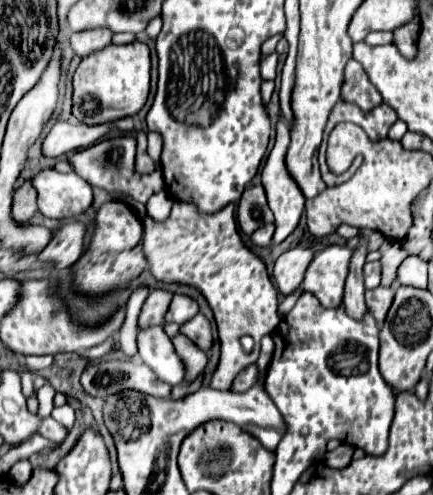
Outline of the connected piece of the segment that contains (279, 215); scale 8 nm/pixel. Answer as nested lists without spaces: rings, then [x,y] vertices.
[[[279,120],[277,122],[277,142],[267,158],[267,164],[263,168],[263,188],[267,192],[267,202],[269,202],[269,208],[273,210],[275,214],[275,236],[273,236],[273,244],[279,244],[283,242],[295,228],[297,228],[297,222],[303,214],[303,208],[305,208],[305,196],[301,192],[301,188],[297,186],[297,182],[289,176],[289,170],[287,170],[287,164],[285,164],[285,152],[289,148],[289,126]]]

